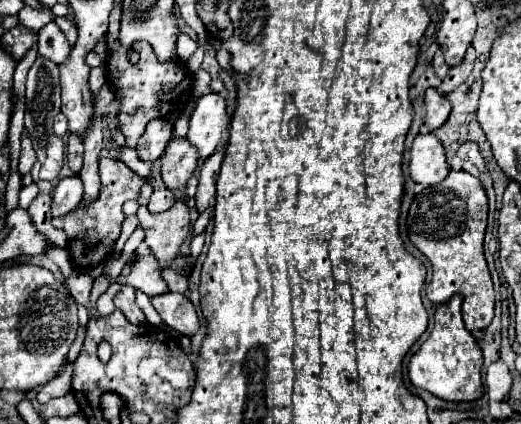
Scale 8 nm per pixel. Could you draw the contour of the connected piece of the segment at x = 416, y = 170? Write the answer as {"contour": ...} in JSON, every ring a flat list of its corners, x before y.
{"contour":[[420,133,410,149,410,177,414,183,436,185,450,171,442,143,434,133]]}

